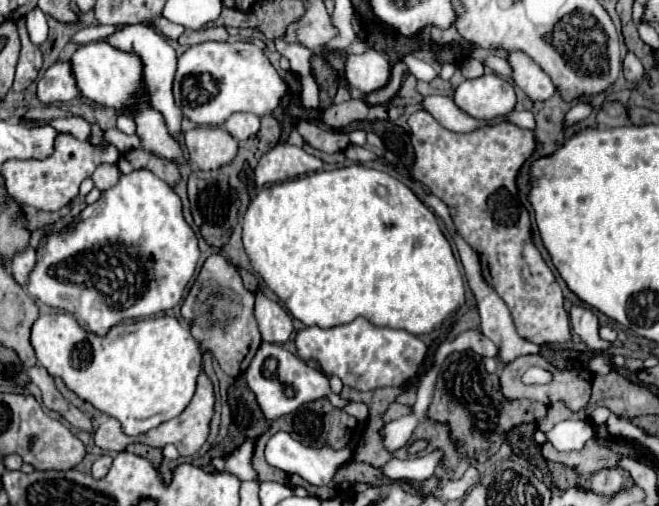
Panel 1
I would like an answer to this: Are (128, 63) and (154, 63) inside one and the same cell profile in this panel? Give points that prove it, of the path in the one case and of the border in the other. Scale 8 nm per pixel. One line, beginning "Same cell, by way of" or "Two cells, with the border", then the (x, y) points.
Two cells, with the border (106, 39), (111, 45), (119, 49), (137, 52), (138, 56), (141, 56), (142, 64), (145, 64), (145, 79), (150, 89), (151, 103), (165, 117)

